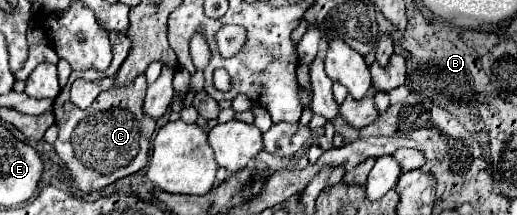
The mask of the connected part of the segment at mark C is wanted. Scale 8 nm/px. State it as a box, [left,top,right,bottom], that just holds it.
[54,32,156,194]

